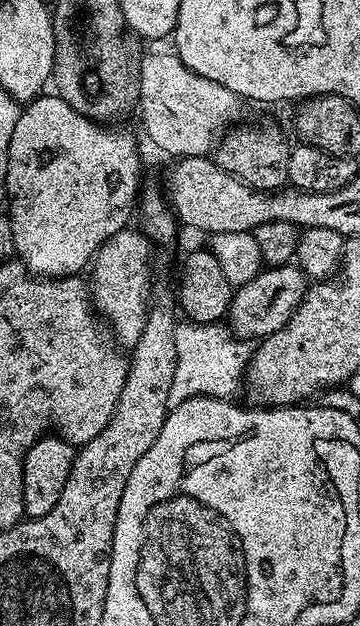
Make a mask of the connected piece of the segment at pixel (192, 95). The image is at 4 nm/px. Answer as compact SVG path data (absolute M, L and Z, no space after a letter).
M177 53L149 54L143 57L138 67L138 105L137 113L142 113L142 126L146 134L166 154L174 154L179 158L205 158L213 151L220 135L231 129L232 124L239 121L242 114L243 99L236 92L224 88L207 78L201 78L192 72L181 60Z

